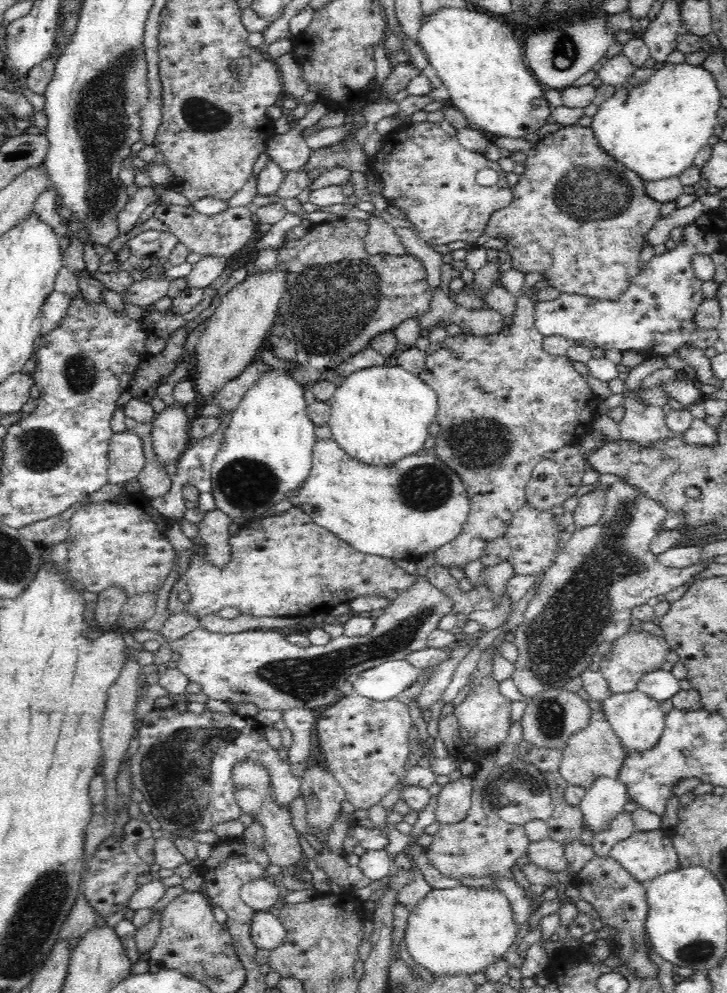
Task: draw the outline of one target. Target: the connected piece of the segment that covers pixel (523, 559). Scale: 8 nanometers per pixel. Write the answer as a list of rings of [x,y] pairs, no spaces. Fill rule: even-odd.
[[[528,503],[516,512],[504,537],[512,548],[508,561],[513,565],[516,576],[535,576],[539,580],[548,571],[561,550],[558,549],[559,533],[565,530],[560,529],[560,517],[549,511],[538,511]]]

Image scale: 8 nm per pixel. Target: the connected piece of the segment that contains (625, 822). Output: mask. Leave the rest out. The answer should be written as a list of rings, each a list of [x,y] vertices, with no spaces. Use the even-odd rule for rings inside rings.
[[[622,811],[617,814],[607,826],[594,833],[591,845],[595,854],[604,858],[608,857],[611,848],[616,843],[632,836],[632,833],[635,832],[633,824],[631,813]]]

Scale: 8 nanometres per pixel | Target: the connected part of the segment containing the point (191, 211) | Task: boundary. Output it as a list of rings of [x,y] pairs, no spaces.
[[[158,203],[158,207],[154,211],[154,215],[139,226],[135,226],[126,234],[119,234],[112,244],[108,244],[108,250],[117,255],[119,250],[131,238],[146,230],[161,230],[162,232],[171,232],[178,239],[179,243],[188,247],[189,252],[196,252],[201,256],[218,255],[223,257],[230,257],[236,254],[240,248],[250,240],[250,236],[254,234],[257,228],[256,223],[252,220],[252,212],[249,206],[234,206],[228,207],[224,212],[208,216],[202,214],[192,205],[182,206],[174,204]]]

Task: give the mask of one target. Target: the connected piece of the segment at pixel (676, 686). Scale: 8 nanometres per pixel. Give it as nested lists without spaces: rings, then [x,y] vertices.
[[[669,667],[654,672],[648,672],[640,678],[637,688],[640,692],[645,692],[652,700],[664,702],[672,698],[674,694],[680,692],[680,679],[676,679],[669,670]]]

